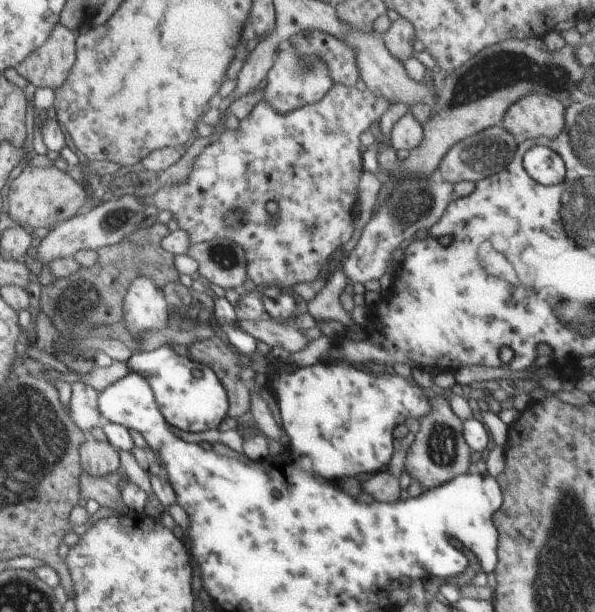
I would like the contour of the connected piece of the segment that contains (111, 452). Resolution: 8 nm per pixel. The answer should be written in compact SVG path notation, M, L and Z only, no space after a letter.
M87 437L87 441L81 445L79 450L80 469L84 469L94 478L111 475L121 469L117 452L118 450L109 443L100 443L92 437Z

